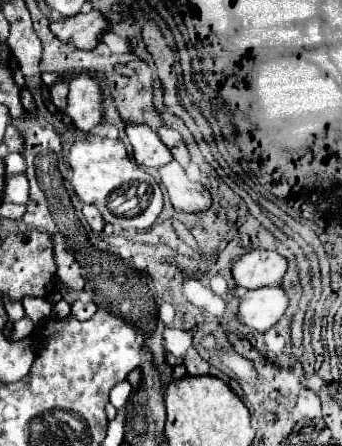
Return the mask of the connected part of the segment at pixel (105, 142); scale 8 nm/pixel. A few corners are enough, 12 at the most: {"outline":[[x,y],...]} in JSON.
{"outline":[[89,134],[69,150],[71,186],[117,228],[163,210],[153,176],[121,140]]}

